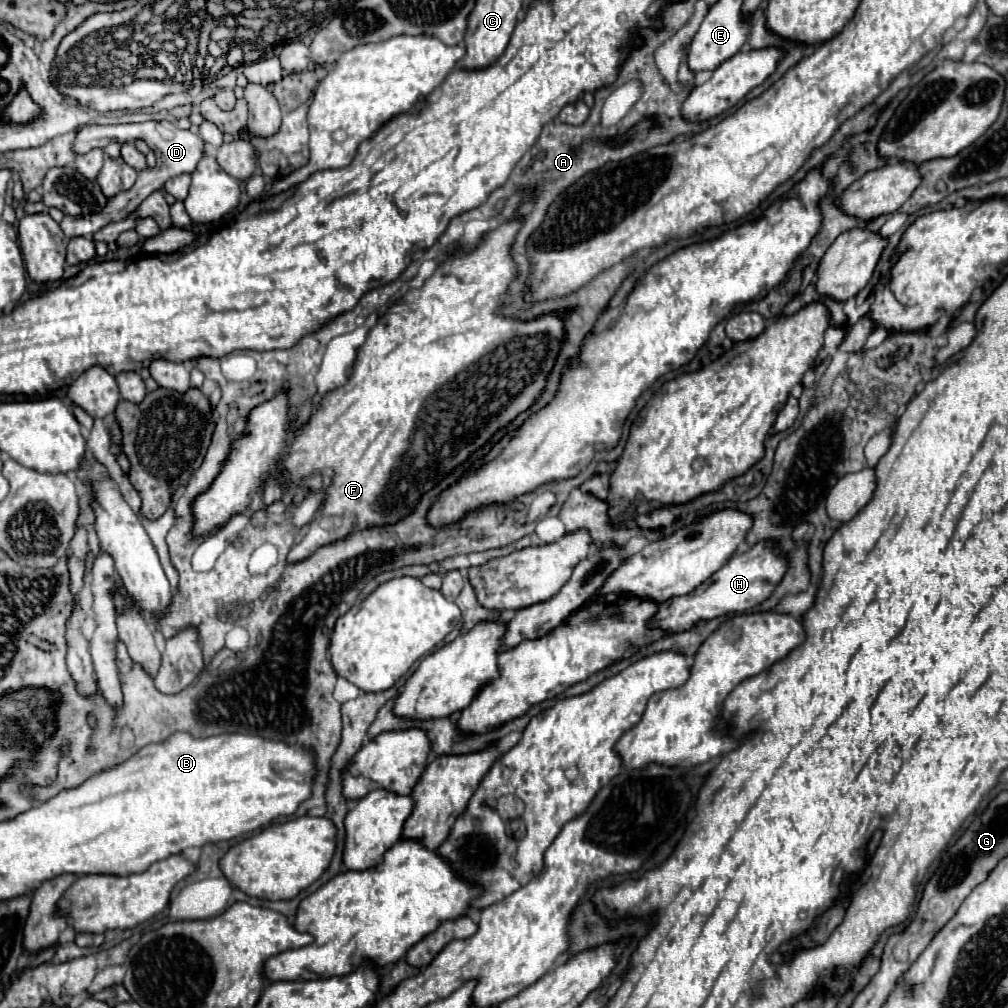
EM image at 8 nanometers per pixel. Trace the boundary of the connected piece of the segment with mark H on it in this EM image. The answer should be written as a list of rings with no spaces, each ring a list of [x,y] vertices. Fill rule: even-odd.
[[[758,542],[756,546],[744,550],[742,554],[734,554],[722,570],[714,572],[702,586],[694,588],[686,596],[674,596],[658,606],[658,612],[650,618],[650,628],[660,628],[666,636],[678,634],[682,630],[690,630],[700,620],[708,622],[718,616],[746,612],[758,604],[762,604],[774,590],[774,586],[782,580],[784,572],[788,570],[788,562],[780,556],[774,556],[774,546],[770,542]]]

